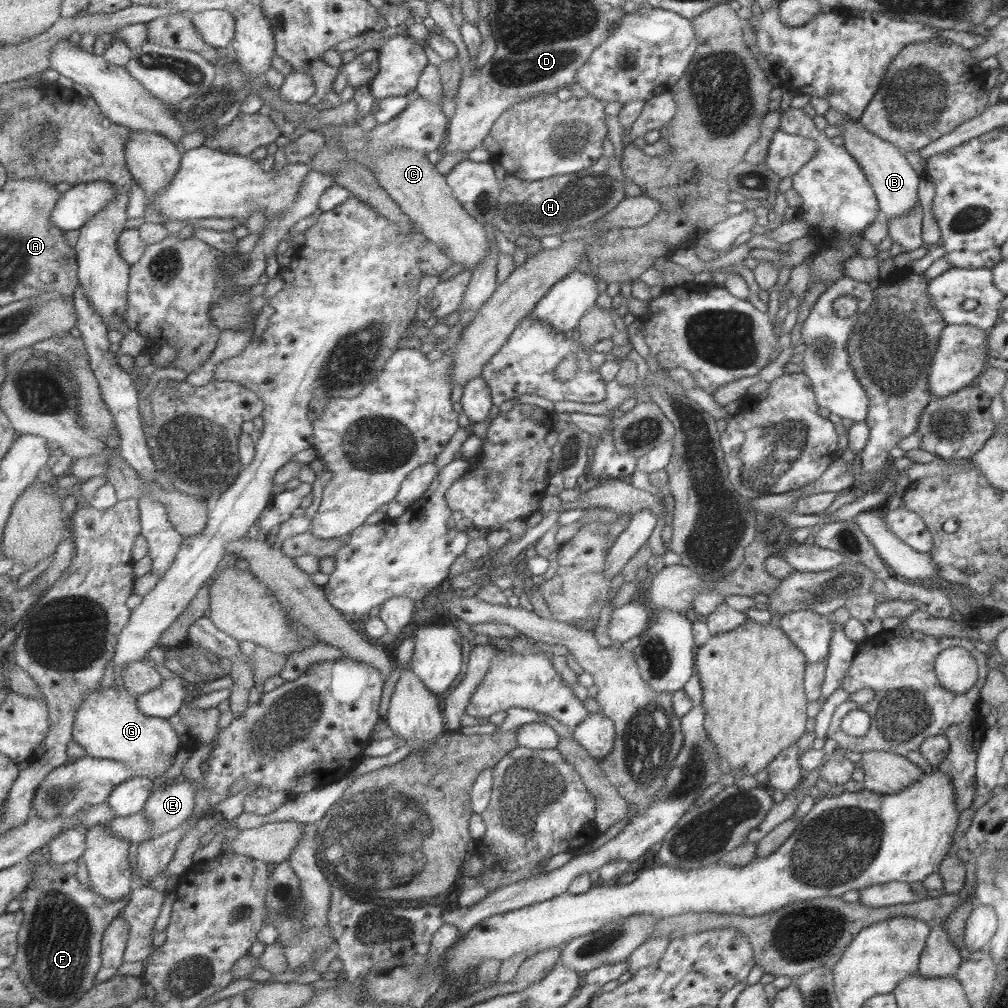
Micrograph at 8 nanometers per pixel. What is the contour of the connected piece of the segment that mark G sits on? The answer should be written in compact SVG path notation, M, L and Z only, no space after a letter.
M100 688L81 706L75 725L75 741L82 744L90 756L127 763L136 770L136 777L162 778L173 765L178 750L184 748L172 722L144 714L139 708L139 695L126 689Z

